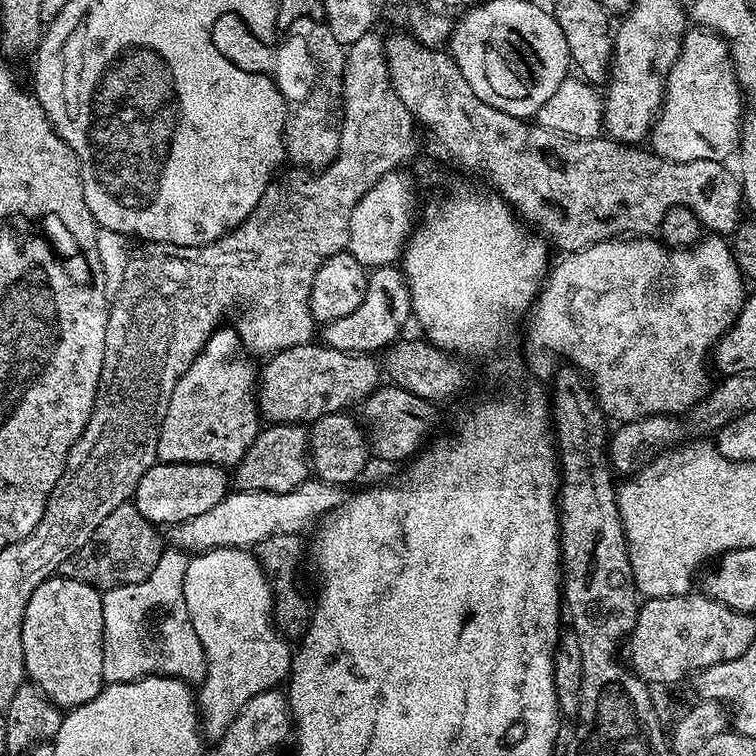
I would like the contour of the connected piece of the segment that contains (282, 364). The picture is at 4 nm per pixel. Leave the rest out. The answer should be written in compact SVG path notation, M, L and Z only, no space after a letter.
M316 342L274 352L263 361L263 364L258 372L258 412L268 424L307 425L309 422L321 420L332 412L348 410L352 403L353 407L382 384L382 368L375 355L343 352L325 348Z

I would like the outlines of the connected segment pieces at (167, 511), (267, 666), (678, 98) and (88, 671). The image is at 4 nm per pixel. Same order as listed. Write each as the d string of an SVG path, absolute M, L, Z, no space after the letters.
M157 462L142 474L136 487L134 503L138 514L157 526L171 526L194 514L218 506L230 491L230 476L219 464L166 464Z
M212 548L209 552L195 553L186 566L182 594L186 598L186 610L190 614L194 634L198 634L198 642L202 642L208 663L204 680L195 693L200 731L207 739L209 736L209 741L215 742L226 734L230 722L238 718L242 706L246 706L250 698L273 691L287 681L292 671L294 652L289 641L276 630L272 619L272 588L251 551L243 548Z
M692 26L684 33L684 41L680 44L680 53L674 62L674 66L668 75L668 84L664 87L664 101L660 104L660 110L656 114L656 123L653 124L650 133L650 148L657 156L673 160L674 162L698 162L699 160L722 160L727 161L728 155L735 153L740 146L740 129L742 121L745 119L746 111L744 112L744 104L740 101L742 97L742 89L736 81L736 65L732 63L732 49L729 41L723 36L718 36L714 32L709 32L708 29L699 26Z
M54 575L34 594L26 606L26 618L22 618L22 654L24 671L31 683L37 684L62 710L71 710L90 702L106 687L102 670L104 653L104 619L102 618L101 589L92 588L86 582L71 580L62 575Z

